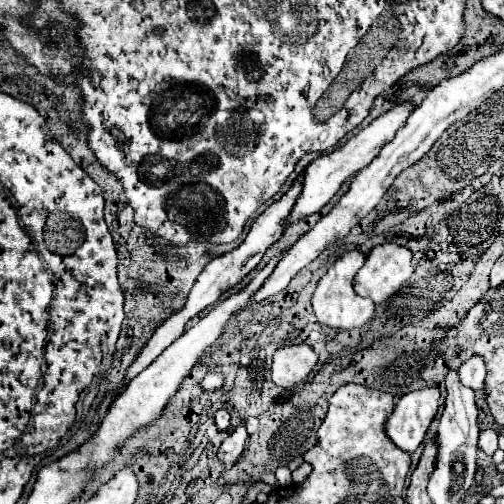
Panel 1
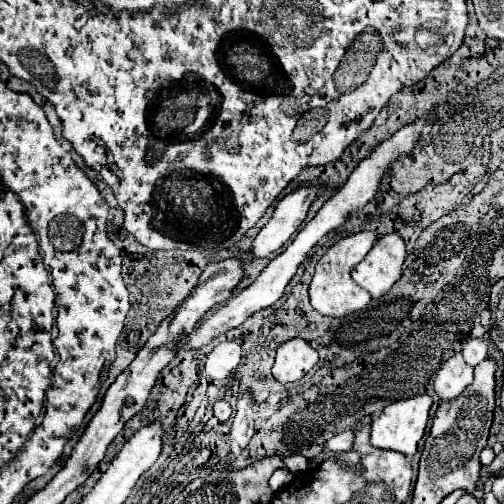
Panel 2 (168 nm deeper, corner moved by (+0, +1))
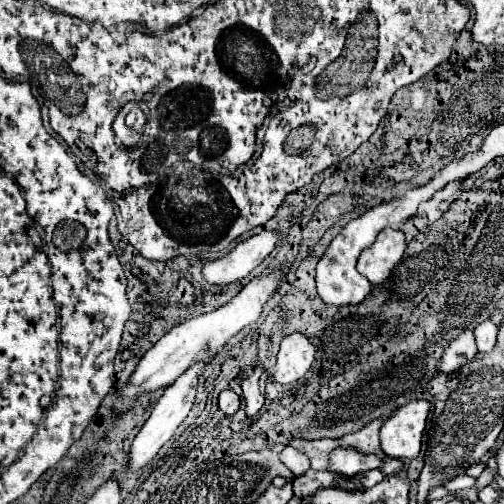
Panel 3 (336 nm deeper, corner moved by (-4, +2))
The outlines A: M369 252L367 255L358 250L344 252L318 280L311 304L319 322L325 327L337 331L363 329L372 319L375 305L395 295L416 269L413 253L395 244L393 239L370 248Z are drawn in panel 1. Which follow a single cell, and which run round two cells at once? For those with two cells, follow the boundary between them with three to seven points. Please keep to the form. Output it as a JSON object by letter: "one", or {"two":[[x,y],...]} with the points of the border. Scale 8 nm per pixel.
{"A":{"two":[[367,255],[364,263],[353,276],[352,287],[360,295],[370,298],[375,304]]}}

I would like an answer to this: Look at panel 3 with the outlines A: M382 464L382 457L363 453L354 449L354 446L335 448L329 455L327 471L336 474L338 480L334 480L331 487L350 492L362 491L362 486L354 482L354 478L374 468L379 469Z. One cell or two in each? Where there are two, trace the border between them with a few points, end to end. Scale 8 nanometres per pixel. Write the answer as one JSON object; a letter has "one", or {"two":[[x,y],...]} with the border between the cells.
{"A":"one"}

